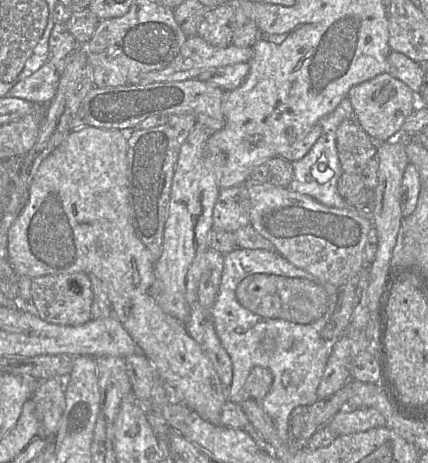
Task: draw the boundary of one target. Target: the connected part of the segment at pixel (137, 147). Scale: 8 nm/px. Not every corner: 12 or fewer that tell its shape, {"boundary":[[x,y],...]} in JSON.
{"boundary":[[174,115],[128,132],[138,238],[162,254],[179,153],[195,124]]}

